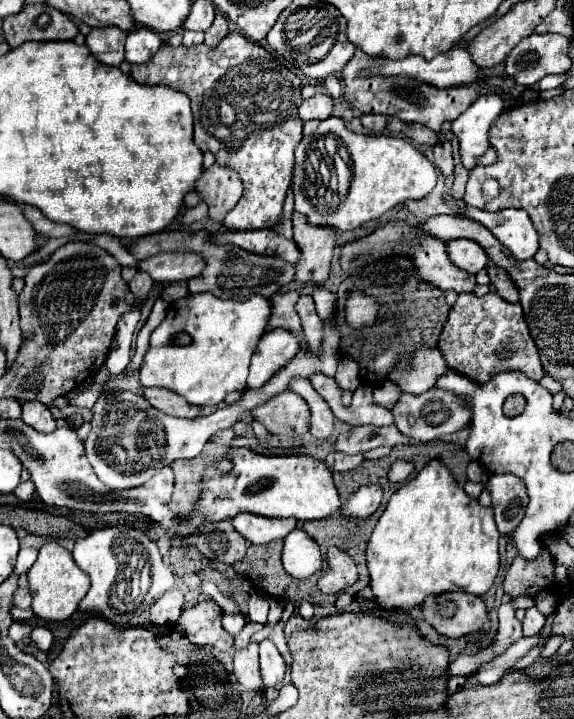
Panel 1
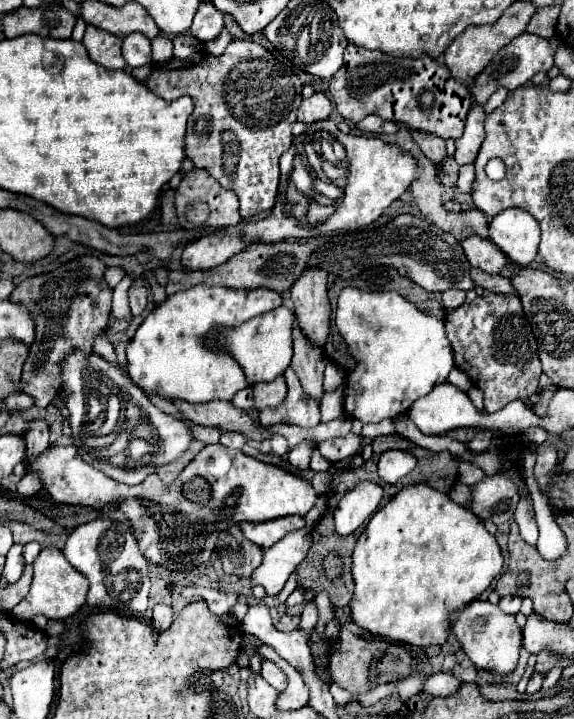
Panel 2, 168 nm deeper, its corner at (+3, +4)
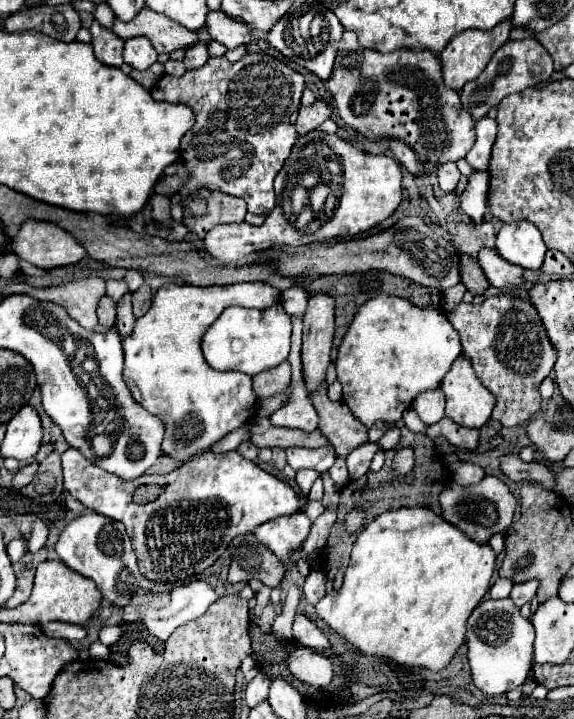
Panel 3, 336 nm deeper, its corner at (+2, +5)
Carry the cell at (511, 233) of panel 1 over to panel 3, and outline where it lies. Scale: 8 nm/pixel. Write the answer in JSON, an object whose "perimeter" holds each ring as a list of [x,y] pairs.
{"perimeter":[[[529,221],[507,223],[497,233],[497,253],[525,269],[541,269],[545,259],[545,243],[541,239],[539,229]]]}

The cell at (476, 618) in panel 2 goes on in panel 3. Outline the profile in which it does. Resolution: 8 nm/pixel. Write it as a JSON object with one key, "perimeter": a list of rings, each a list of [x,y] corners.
{"perimeter":[[[509,597],[487,599],[477,605],[467,621],[467,659],[473,683],[485,695],[503,695],[515,687],[521,687],[529,679],[533,667],[533,639],[535,629],[531,619],[525,619]]]}

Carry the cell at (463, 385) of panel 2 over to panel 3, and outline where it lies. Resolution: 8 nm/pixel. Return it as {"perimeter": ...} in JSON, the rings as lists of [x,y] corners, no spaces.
{"perimeter":[[[459,355],[449,373],[441,381],[447,397],[445,417],[463,427],[483,427],[493,411],[493,393],[477,379],[471,361]]]}

